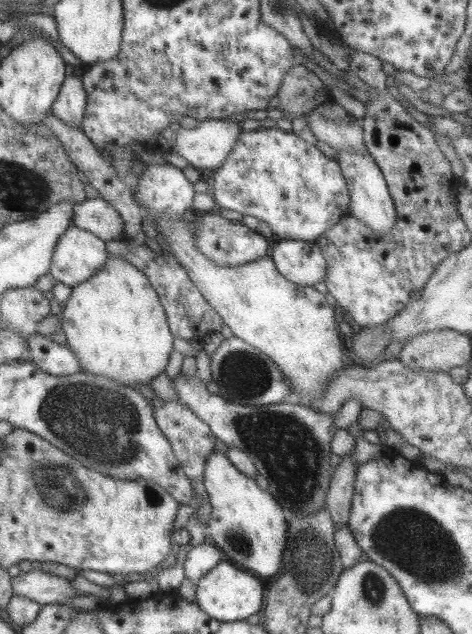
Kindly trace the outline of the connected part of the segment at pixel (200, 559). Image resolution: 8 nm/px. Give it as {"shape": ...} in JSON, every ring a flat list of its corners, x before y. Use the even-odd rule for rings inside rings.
{"shape":[[202,543,189,548,184,561,184,578,192,584,198,584,198,580,212,570,220,559,222,559,222,553,212,545]]}

